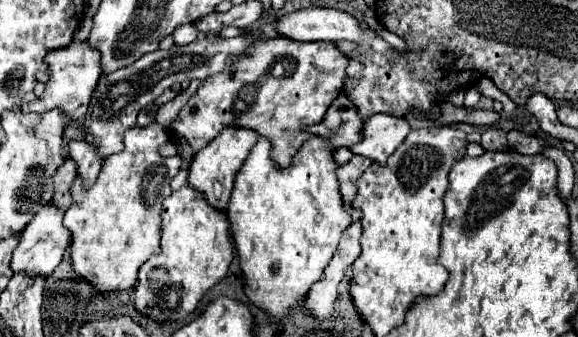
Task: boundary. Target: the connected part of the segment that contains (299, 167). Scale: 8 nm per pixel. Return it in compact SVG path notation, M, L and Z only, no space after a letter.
M259 137L235 177L227 217L241 257L249 299L259 309L281 319L321 279L343 229L351 223L353 207L339 193L339 167L335 163L335 149L327 137L305 141L287 167L279 167L271 151L273 143L267 137Z

